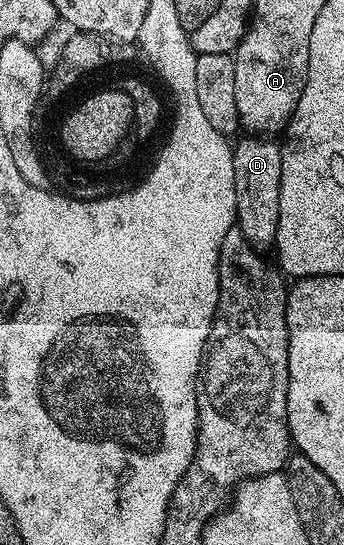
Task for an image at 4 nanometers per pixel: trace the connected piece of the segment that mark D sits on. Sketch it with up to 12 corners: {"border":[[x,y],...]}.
{"border":[[233,145],[235,225],[251,246],[278,232],[281,145]]}

